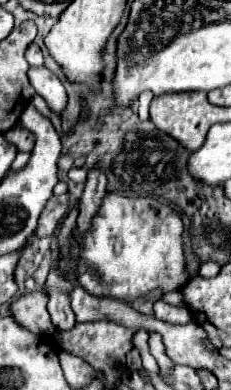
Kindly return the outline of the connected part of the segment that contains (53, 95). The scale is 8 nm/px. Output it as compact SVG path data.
M31 68L29 70L29 82L35 88L35 92L47 102L49 110L55 114L63 114L67 108L67 92L61 80L47 68Z

